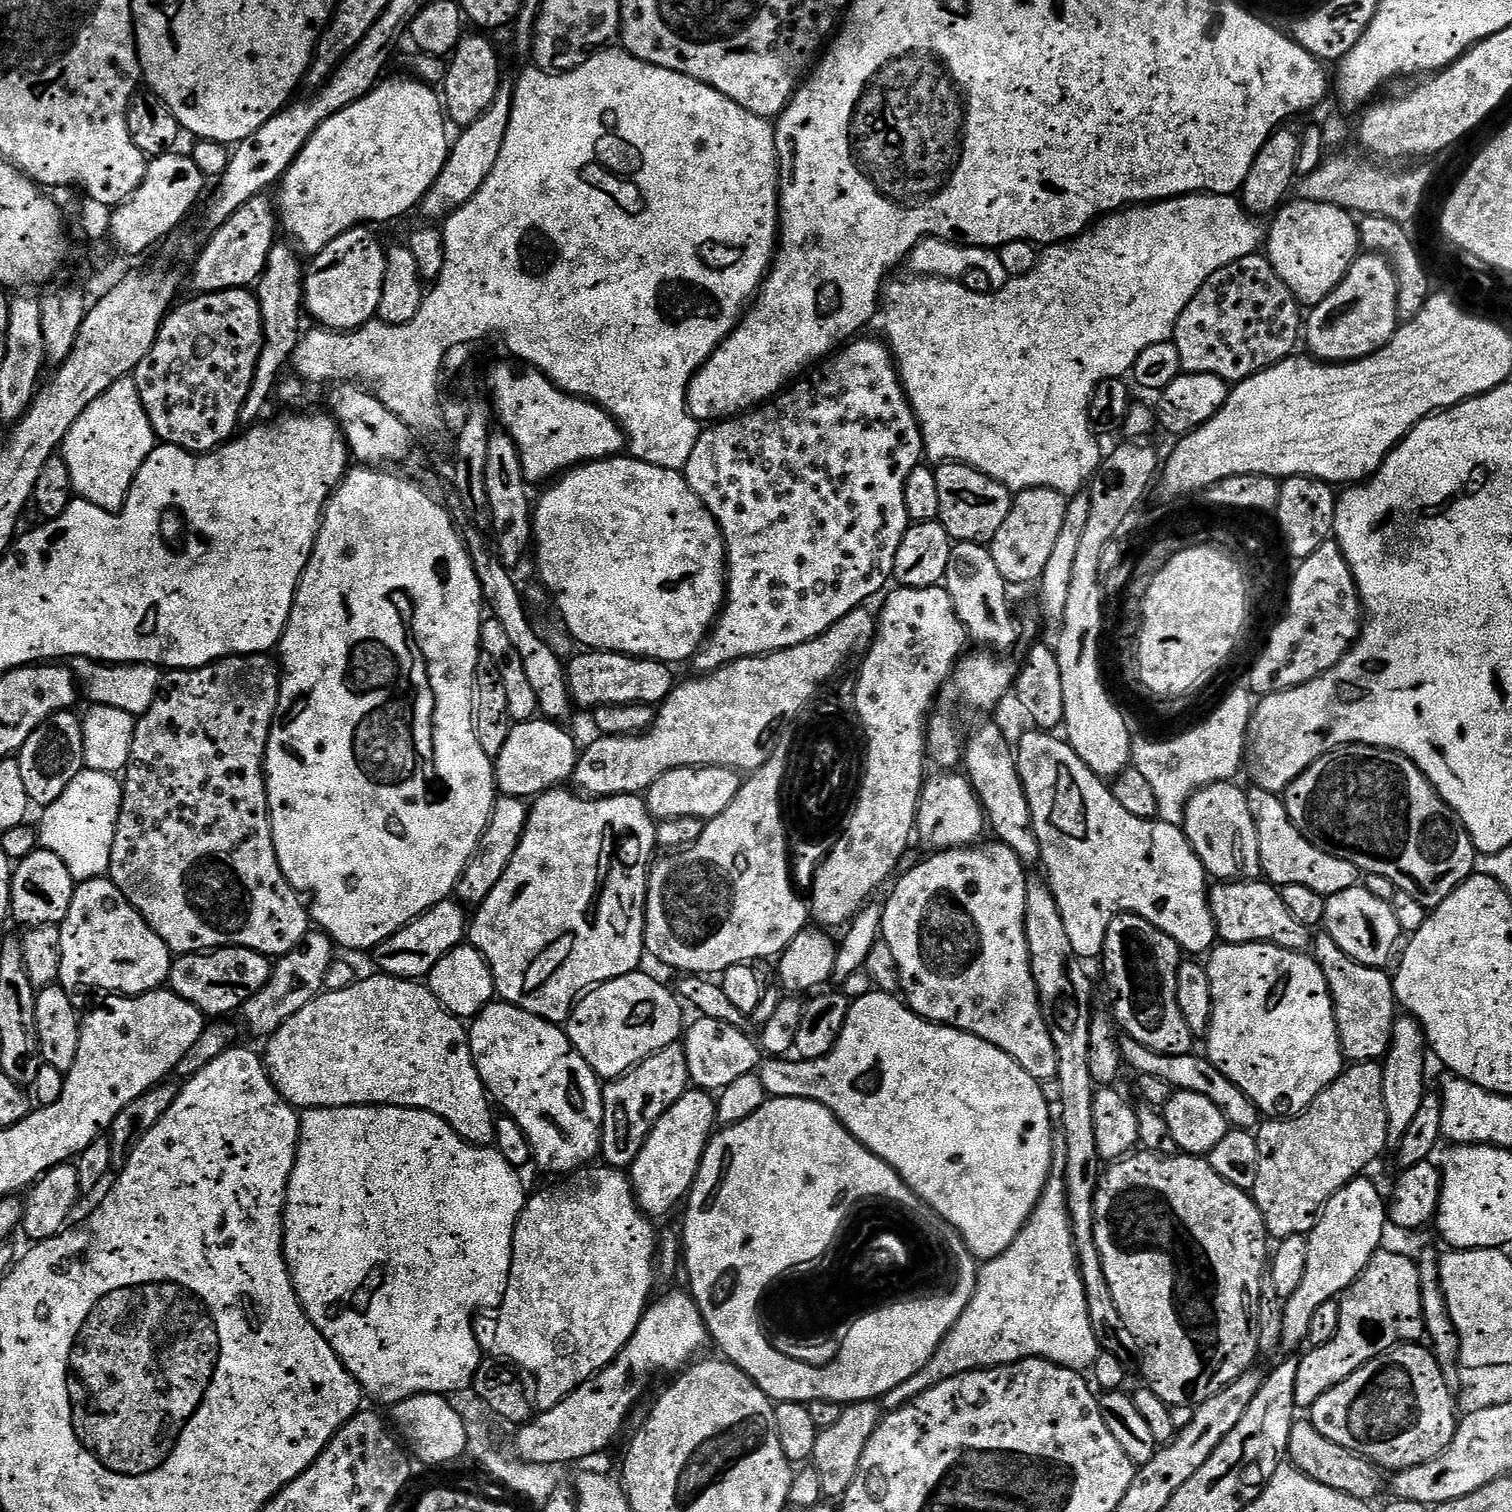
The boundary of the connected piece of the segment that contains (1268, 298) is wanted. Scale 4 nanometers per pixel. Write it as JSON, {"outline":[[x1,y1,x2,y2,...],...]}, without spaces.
{"outline":[[1253,254,1238,258,1238,262,1230,262,1230,266,1222,266,1222,270,1210,274,1210,278,1202,282,1202,290,1198,290,1198,294,1190,298,1186,310,1178,314,1171,342,1177,346,1184,372,1218,374,1223,380,1239,382,1272,368,1297,351,1296,343,1302,340,1300,308,1301,301,1296,299,1290,286,1278,278,1267,255]]}

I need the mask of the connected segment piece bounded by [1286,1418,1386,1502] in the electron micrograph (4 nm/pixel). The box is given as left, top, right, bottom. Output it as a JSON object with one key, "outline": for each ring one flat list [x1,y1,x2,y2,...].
{"outline":[[1298,1418,1290,1430,1290,1442,1286,1453,1290,1463,1302,1470,1310,1478,1322,1482,1322,1486,1330,1486,1330,1490,1338,1490,1350,1498,1358,1498,1365,1502,1375,1501,1380,1491,1385,1491,1385,1473,1365,1456,1346,1450,1346,1446,1338,1446,1338,1442,1330,1442,1326,1434,1322,1434,1313,1426,1311,1419]]}

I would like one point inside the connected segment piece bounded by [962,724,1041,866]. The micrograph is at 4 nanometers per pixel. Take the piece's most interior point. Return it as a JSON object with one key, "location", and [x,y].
{"location":[990,763]}

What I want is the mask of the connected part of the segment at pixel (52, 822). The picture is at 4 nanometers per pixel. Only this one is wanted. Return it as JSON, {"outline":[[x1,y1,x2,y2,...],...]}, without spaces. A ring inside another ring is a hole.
{"outline":[[85,768,55,802,43,809,44,817,38,823,39,847,58,854,77,882,107,877,123,797,123,783,113,773]]}

